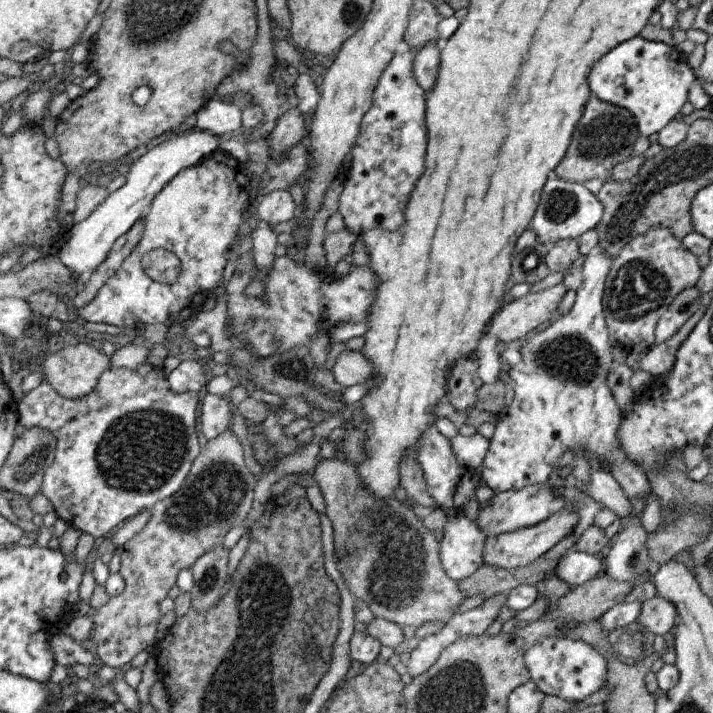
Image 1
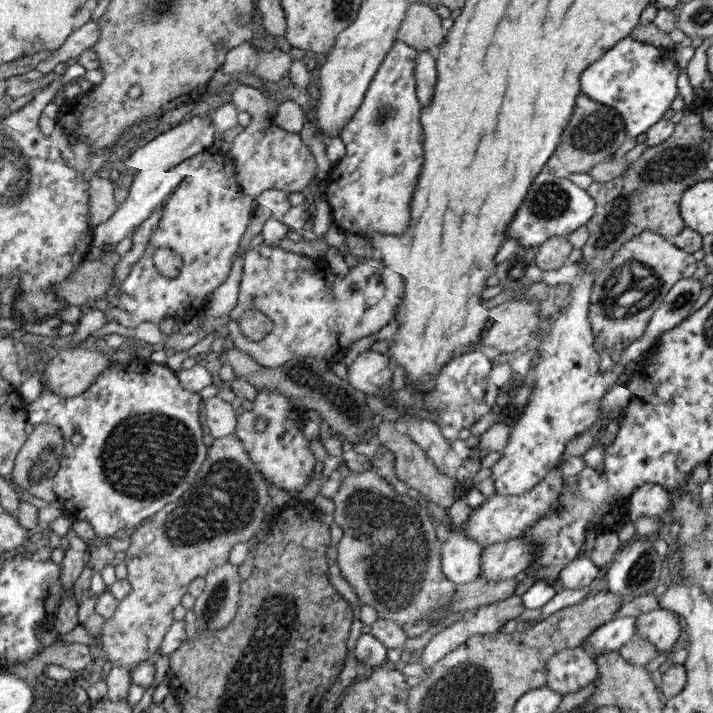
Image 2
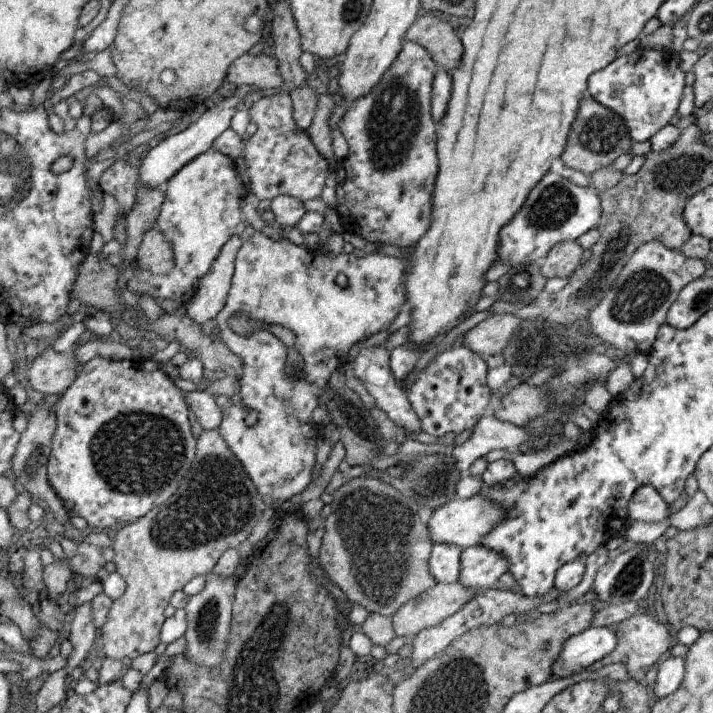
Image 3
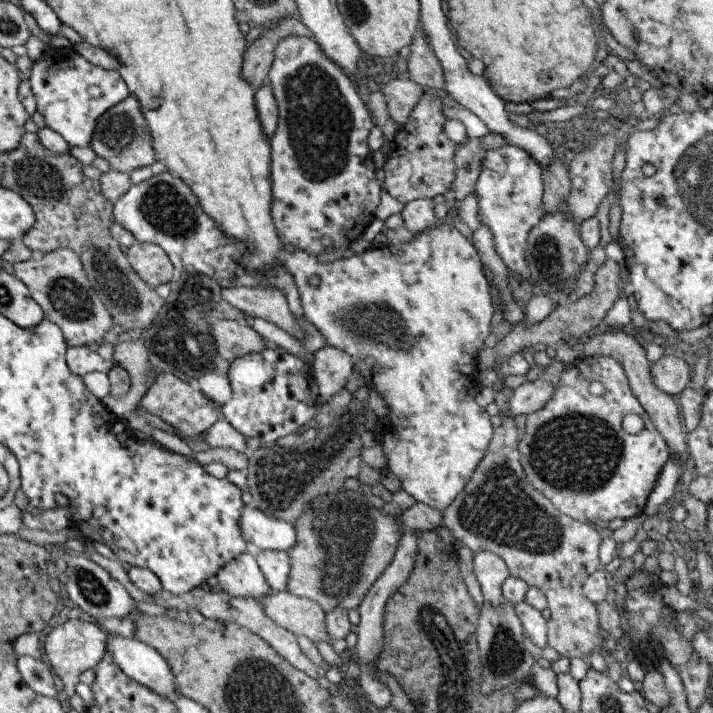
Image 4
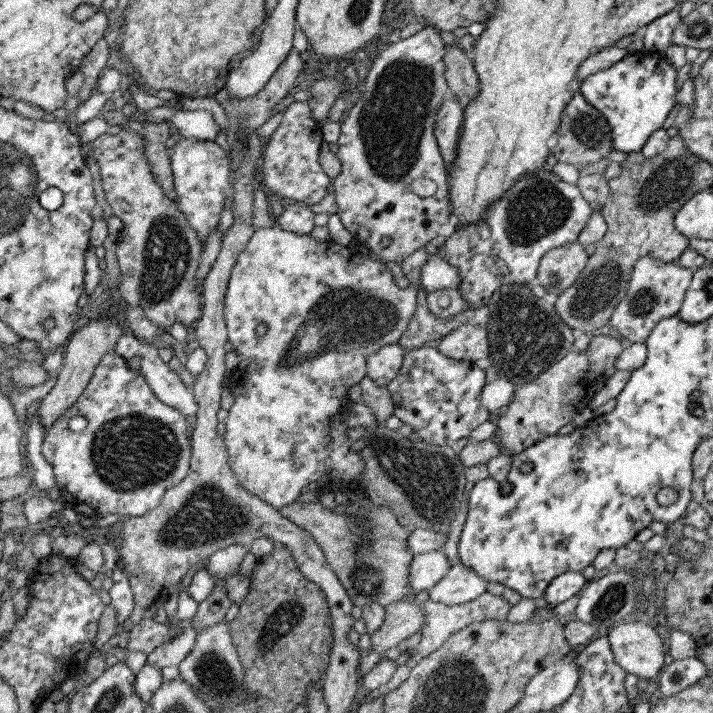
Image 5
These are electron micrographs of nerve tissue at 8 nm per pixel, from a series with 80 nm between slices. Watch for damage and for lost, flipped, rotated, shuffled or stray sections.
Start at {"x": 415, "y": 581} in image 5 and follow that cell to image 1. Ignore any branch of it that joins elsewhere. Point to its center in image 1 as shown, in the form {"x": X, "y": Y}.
{"x": 461, "y": 553}

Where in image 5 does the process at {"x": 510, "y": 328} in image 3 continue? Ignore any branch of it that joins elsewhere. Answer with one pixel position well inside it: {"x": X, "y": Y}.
{"x": 467, "y": 343}

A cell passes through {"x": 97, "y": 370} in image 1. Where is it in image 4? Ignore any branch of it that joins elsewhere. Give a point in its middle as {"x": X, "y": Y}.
{"x": 671, "y": 374}

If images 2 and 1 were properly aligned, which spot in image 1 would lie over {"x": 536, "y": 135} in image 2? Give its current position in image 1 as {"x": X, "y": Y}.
{"x": 544, "y": 138}

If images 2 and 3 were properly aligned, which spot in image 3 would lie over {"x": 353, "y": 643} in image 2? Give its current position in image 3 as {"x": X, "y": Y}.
{"x": 345, "y": 640}

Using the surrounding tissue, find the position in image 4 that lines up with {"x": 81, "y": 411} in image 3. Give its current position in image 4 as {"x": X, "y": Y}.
{"x": 631, "y": 411}

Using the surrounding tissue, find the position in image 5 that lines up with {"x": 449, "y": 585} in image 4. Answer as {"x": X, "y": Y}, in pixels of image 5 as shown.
{"x": 263, "y": 585}

